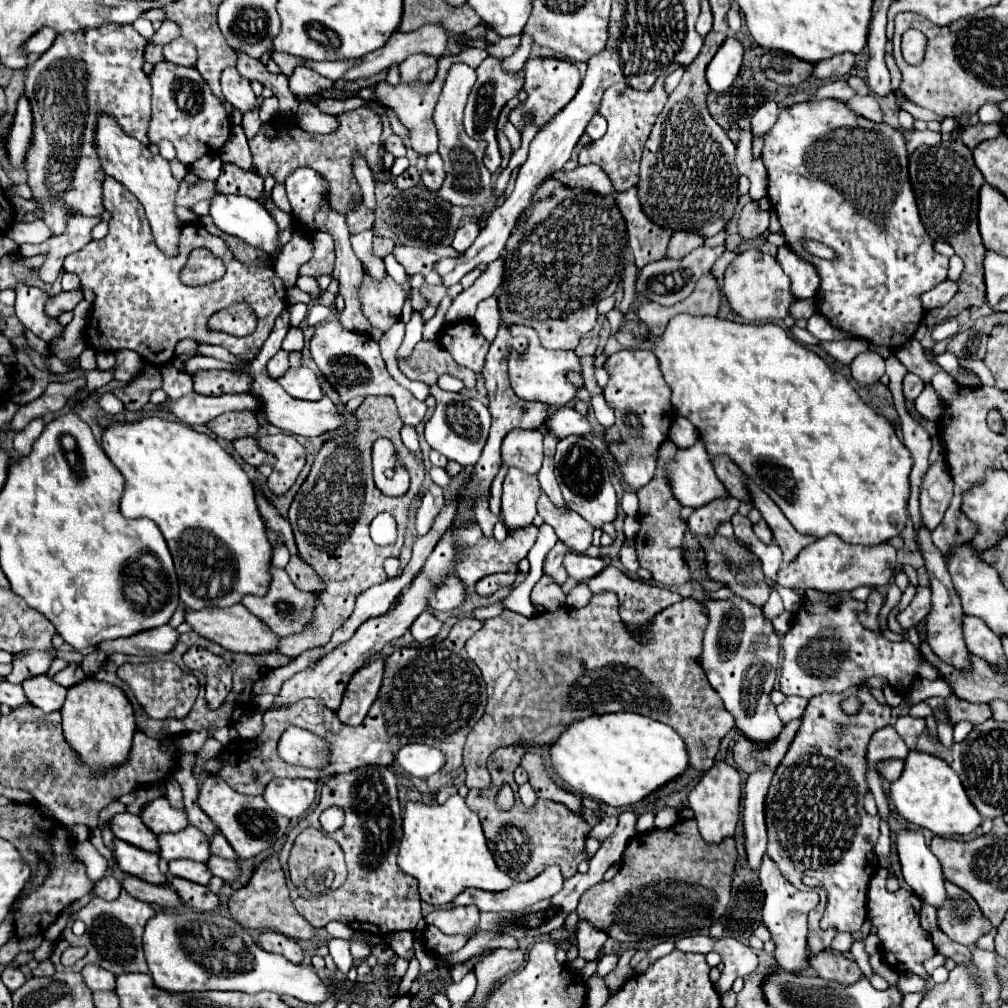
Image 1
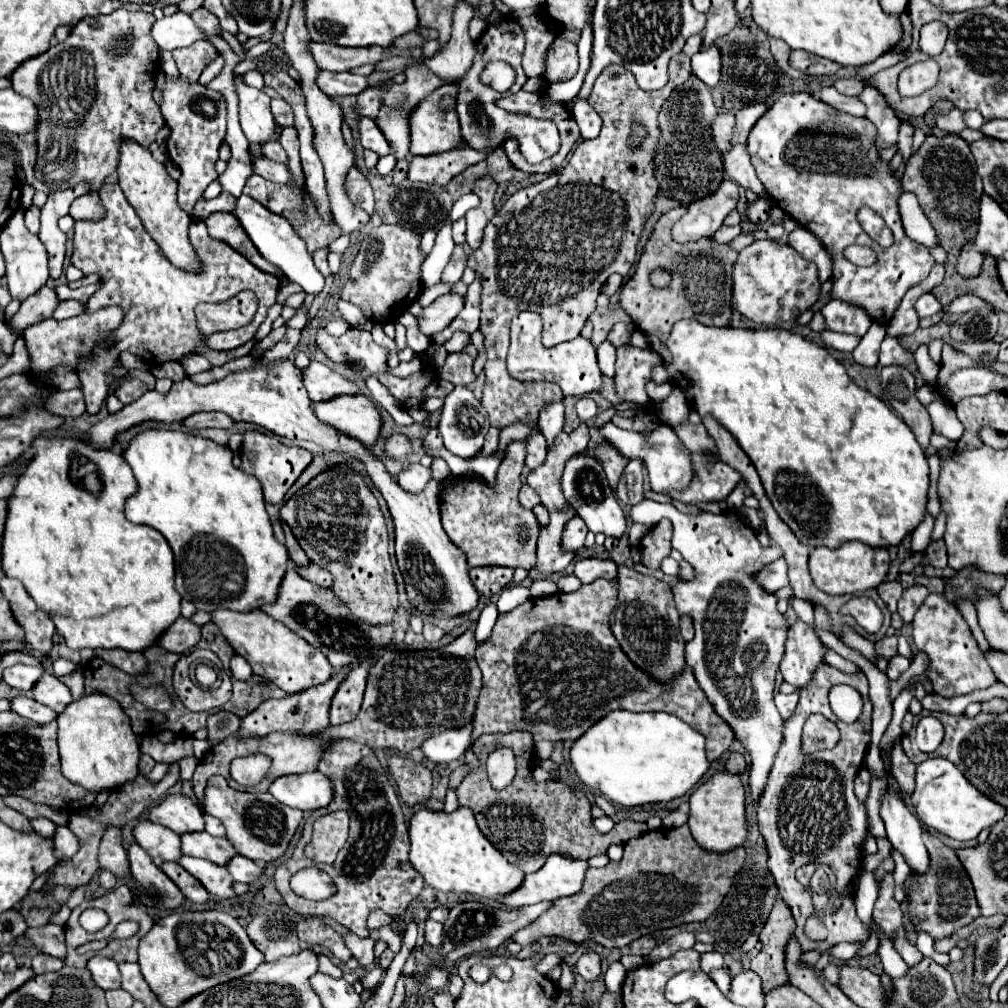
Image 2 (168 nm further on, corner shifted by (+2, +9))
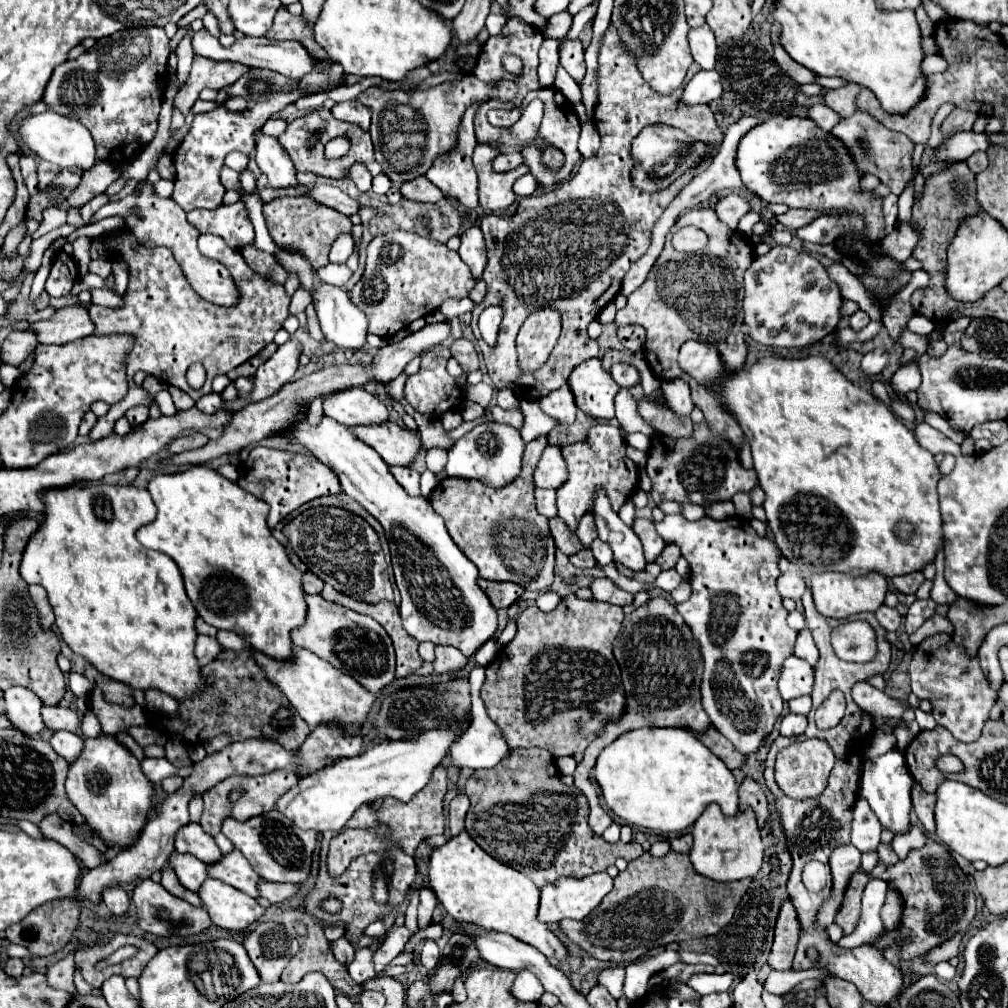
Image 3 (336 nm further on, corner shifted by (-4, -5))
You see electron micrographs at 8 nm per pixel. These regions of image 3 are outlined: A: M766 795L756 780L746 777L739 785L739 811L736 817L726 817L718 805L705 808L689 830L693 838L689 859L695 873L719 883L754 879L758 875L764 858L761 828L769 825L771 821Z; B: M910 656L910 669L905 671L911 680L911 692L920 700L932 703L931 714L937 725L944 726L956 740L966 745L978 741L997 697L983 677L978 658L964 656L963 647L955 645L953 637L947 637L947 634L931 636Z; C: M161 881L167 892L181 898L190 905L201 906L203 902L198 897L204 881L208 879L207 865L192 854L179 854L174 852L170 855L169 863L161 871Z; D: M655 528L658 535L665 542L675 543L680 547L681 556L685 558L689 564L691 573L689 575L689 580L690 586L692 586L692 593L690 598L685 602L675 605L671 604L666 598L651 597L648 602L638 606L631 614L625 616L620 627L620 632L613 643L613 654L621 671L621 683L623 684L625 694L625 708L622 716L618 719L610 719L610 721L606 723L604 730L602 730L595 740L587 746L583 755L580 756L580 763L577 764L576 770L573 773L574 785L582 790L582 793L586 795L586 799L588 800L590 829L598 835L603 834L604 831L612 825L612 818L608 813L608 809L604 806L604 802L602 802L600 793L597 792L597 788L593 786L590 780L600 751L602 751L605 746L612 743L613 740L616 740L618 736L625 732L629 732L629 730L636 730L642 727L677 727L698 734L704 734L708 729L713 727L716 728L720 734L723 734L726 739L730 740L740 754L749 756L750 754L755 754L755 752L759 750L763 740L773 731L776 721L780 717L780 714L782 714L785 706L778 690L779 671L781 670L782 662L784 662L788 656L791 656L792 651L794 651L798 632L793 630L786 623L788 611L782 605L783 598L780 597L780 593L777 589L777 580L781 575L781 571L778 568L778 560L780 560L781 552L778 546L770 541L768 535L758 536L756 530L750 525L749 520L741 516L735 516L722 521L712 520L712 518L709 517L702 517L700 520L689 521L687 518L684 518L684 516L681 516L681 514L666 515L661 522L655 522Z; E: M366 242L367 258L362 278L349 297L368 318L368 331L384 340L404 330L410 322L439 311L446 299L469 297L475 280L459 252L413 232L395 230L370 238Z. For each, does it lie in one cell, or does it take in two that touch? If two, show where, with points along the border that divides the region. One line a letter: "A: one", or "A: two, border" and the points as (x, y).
A: two, border (739, 811), (749, 808), (753, 812), (757, 826), (760, 829)
B: one
C: two, border (170, 863), (177, 879), (185, 887), (196, 893)
D: two, border (675, 604), (677, 612), (698, 642), (703, 663), (700, 682), (700, 703), (713, 726)
E: one

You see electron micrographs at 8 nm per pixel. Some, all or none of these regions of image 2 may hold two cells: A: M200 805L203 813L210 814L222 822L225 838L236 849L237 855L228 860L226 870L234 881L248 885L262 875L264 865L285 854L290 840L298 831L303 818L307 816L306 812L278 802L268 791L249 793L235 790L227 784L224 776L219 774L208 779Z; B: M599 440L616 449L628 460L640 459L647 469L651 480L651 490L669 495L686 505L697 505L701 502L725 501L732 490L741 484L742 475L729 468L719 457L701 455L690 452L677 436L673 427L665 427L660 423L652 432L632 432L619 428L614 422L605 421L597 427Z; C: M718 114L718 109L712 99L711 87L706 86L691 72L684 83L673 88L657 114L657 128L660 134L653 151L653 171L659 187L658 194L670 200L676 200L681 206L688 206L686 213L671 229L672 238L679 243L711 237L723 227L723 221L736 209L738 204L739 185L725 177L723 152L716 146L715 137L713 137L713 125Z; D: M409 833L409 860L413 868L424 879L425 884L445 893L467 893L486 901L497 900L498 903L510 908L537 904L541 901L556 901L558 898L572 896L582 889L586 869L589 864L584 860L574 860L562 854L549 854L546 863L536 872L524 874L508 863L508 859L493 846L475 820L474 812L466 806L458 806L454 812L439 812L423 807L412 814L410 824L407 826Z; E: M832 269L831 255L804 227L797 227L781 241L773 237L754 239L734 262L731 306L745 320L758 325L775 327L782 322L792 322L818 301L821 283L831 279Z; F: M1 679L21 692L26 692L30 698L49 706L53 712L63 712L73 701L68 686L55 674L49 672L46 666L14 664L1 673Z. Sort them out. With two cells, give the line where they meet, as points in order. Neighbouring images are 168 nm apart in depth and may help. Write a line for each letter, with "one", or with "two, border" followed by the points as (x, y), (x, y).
A: two, border (237, 854), (239, 853), (264, 864)
B: two, border (693, 453), (691, 461), (695, 473), (689, 484), (683, 490), (667, 490), (664, 493)
C: two, border (726, 178), (713, 194), (688, 206)
D: two, border (525, 874), (516, 887), (495, 899)
E: two, border (785, 239), (786, 243), (806, 262), (810, 262), (816, 268), (816, 278), (820, 283)
F: two, border (46, 668), (37, 680), (26, 692)

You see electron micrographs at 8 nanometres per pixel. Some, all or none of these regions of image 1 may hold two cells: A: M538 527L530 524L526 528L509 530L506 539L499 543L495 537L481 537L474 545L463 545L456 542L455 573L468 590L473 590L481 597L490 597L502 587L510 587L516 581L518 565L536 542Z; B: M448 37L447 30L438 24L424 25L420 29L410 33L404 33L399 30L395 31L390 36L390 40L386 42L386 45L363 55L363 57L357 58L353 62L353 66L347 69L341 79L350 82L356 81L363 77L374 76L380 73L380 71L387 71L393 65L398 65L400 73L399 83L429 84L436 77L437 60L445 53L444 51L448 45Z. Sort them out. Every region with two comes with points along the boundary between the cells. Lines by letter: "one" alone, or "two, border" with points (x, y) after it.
A: two, border (514, 574), (507, 571), (486, 575), (474, 585), (473, 590)
B: two, border (437, 59), (432, 54), (415, 53), (406, 57), (398, 65)

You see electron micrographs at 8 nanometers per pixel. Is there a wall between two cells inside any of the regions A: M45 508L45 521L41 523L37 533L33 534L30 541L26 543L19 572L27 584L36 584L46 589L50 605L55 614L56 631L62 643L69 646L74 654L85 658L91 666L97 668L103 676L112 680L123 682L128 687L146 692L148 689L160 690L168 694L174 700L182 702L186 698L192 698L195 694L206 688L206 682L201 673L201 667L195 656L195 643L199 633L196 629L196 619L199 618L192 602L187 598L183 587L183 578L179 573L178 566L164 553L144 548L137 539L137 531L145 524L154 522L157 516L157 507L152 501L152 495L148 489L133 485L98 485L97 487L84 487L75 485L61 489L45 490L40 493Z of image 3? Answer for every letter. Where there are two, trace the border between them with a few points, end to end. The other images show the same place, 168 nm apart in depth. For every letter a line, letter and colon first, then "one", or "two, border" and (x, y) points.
A: one

